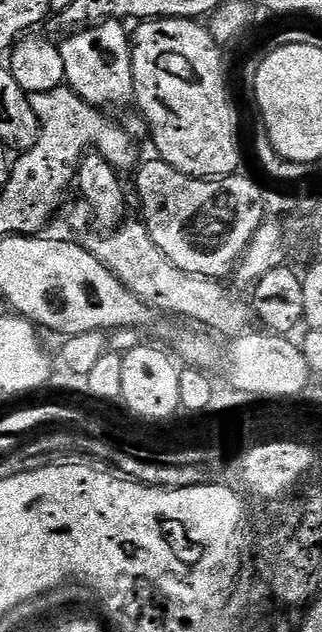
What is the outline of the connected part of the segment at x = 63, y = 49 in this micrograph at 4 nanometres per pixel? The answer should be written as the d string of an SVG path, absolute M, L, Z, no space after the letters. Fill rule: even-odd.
M120 19L104 21L101 25L94 25L65 36L59 42L62 63L66 66L64 76L67 88L73 89L78 96L101 111L108 111L111 105L124 105L133 100L134 79L132 78L132 42L129 30L124 30L125 22Z

